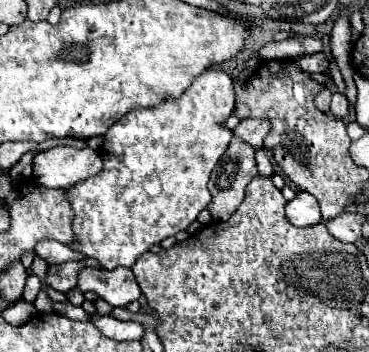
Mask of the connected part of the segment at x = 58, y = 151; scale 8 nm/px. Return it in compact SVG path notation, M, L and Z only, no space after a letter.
M59 145L41 151L33 159L33 177L49 189L67 189L103 169L103 155L97 149Z

